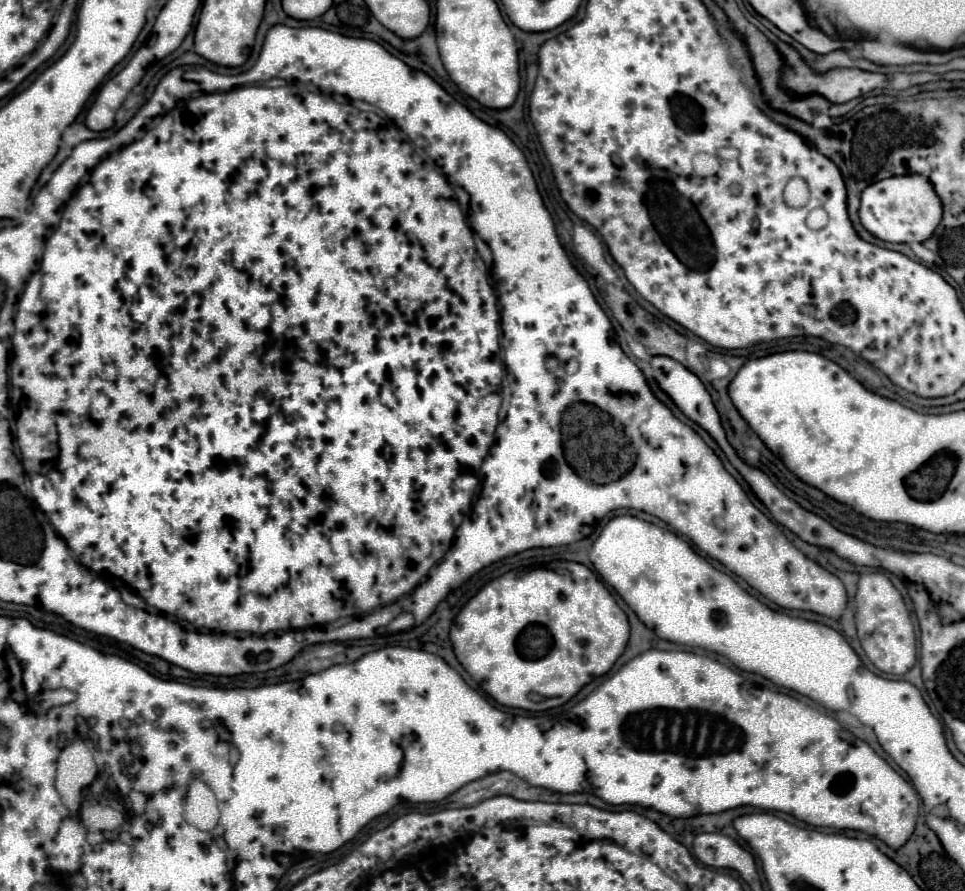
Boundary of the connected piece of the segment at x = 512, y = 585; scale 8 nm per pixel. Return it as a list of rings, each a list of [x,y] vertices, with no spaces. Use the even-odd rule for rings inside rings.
[[[561,562],[542,568],[545,569],[541,569],[540,566],[529,566],[517,570],[517,573],[516,570],[512,570],[511,573],[491,581],[467,603],[467,607],[461,609],[461,613],[455,617],[453,627],[451,627],[451,643],[453,643],[455,655],[457,655],[459,663],[465,667],[465,671],[473,677],[473,681],[477,681],[481,685],[481,689],[485,693],[489,693],[497,703],[501,703],[505,707],[525,709],[525,711],[547,711],[547,709],[567,703],[571,697],[575,697],[575,693],[579,693],[579,689],[583,685],[590,683],[594,677],[601,677],[601,675],[609,673],[609,669],[621,657],[621,653],[625,651],[627,641],[629,641],[627,615],[619,609],[613,595],[603,587],[599,577],[591,569],[587,569],[581,563],[565,563],[563,565]]]

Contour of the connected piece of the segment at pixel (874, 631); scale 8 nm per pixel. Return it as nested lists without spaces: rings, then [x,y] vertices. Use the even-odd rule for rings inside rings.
[[[865,573],[857,581],[855,605],[857,605],[857,613],[855,613],[857,637],[871,663],[879,671],[889,675],[907,673],[915,665],[917,649],[915,649],[913,623],[901,593],[893,587],[893,583],[883,573]]]

